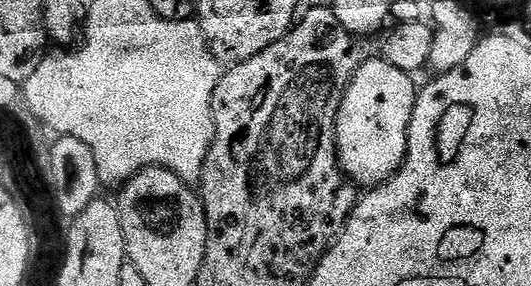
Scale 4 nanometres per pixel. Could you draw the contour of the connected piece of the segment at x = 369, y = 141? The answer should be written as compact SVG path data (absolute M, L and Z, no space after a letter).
M383 57L365 59L350 81L336 118L336 150L344 174L361 188L387 183L408 155L408 130L418 94L417 84L412 81L411 74L395 68Z

